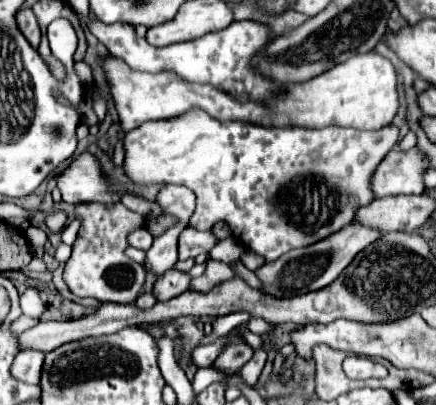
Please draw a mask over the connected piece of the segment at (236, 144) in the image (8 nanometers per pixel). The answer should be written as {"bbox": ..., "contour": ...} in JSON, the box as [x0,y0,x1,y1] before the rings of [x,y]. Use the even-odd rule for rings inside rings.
{"bbox":[123,108,397,262],"contour":[[[195,108],[185,112],[183,116],[171,118],[171,120],[157,120],[157,122],[145,122],[143,126],[127,132],[123,136],[123,148],[125,148],[125,160],[123,160],[123,170],[127,174],[127,178],[135,184],[141,186],[149,186],[149,184],[183,184],[187,188],[191,188],[197,196],[197,210],[191,216],[189,225],[202,231],[211,230],[211,226],[215,222],[227,222],[231,232],[239,236],[239,240],[253,252],[261,254],[267,258],[267,262],[277,260],[281,254],[293,250],[293,248],[303,248],[309,244],[315,244],[319,240],[323,240],[325,236],[341,230],[343,226],[351,224],[355,212],[359,206],[365,206],[373,200],[373,192],[371,192],[371,176],[377,168],[377,164],[385,158],[385,154],[397,144],[397,128],[395,126],[385,126],[377,132],[365,132],[365,130],[355,130],[355,128],[341,128],[341,126],[327,126],[321,130],[307,130],[307,128],[263,128],[263,126],[255,126],[249,122],[221,122],[211,118],[207,112]]]}

